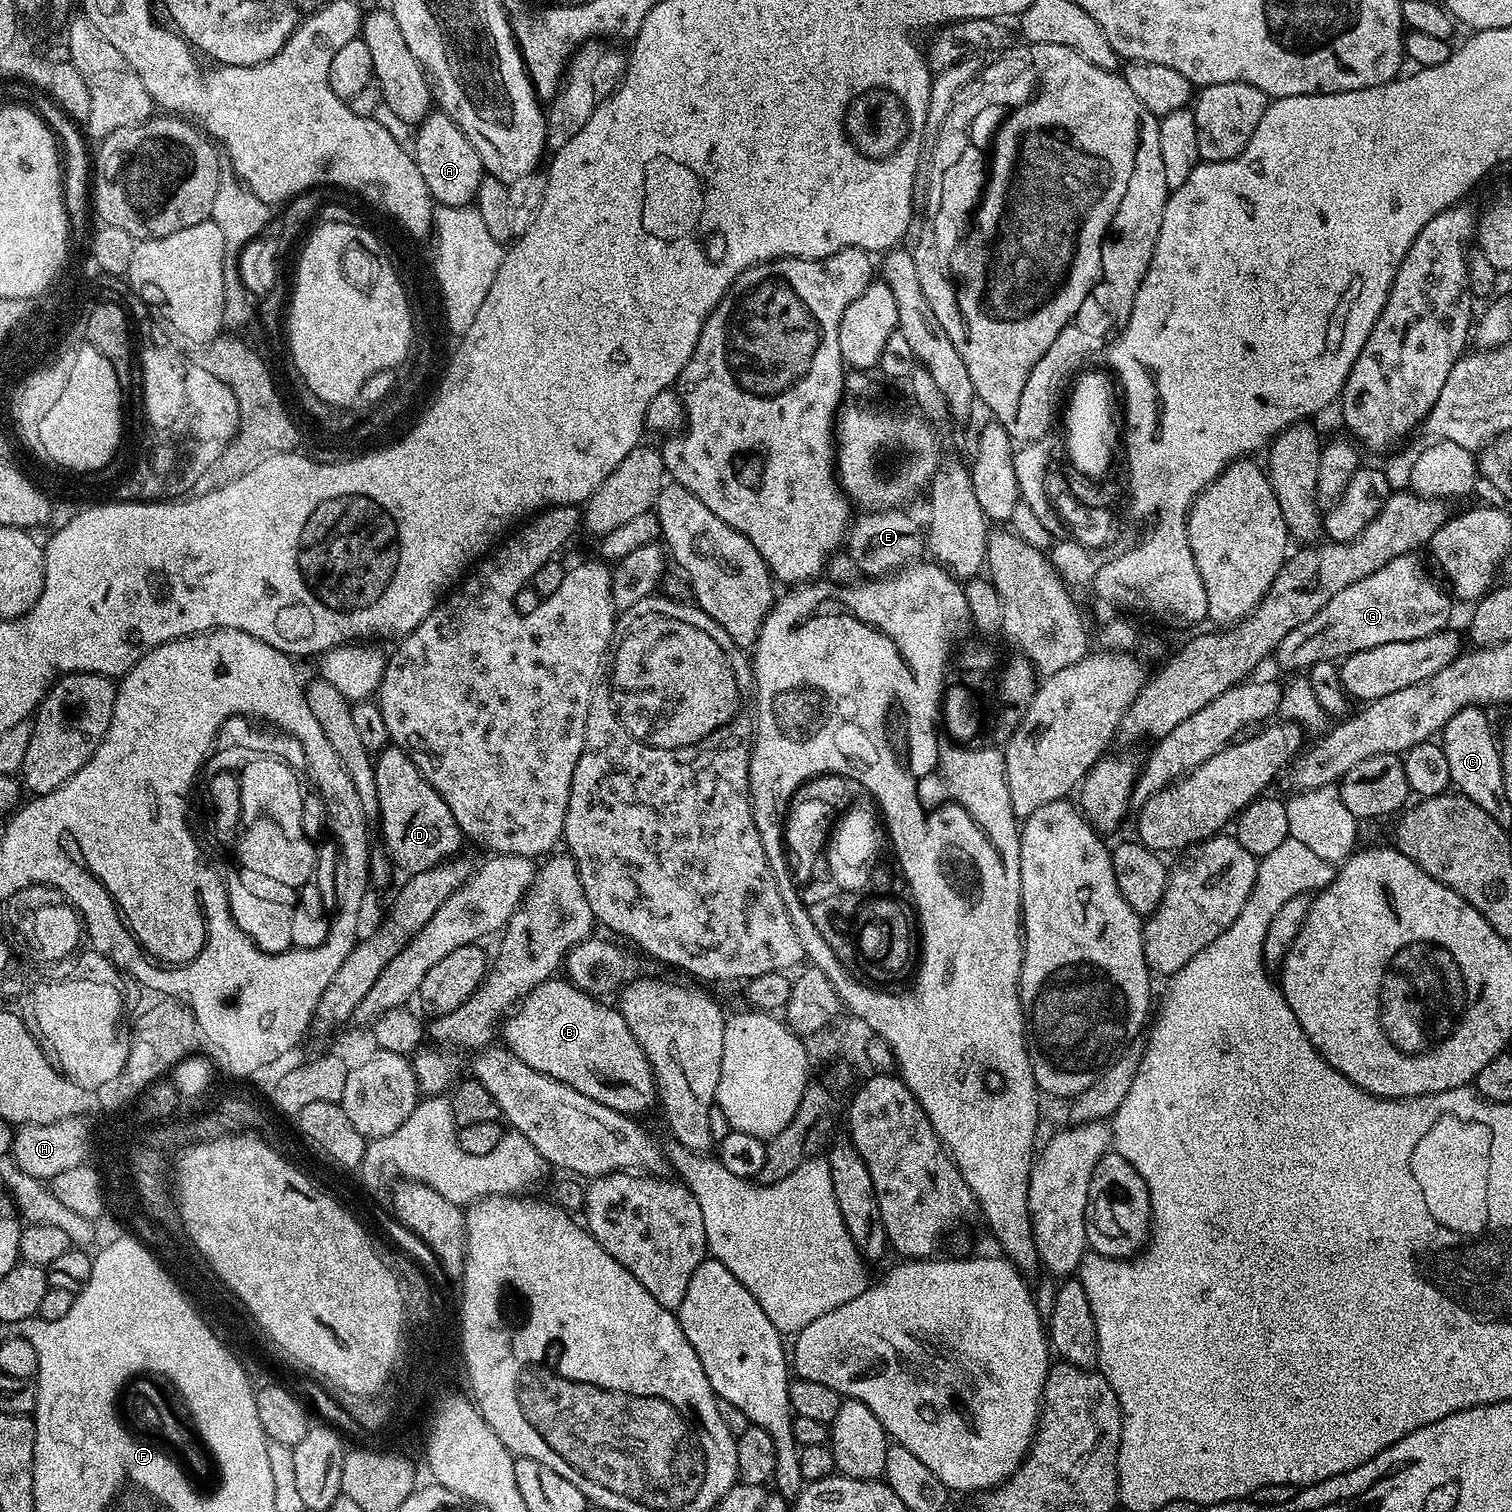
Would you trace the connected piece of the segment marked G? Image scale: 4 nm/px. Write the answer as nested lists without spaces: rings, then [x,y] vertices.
[[[1409,554],[1394,558],[1386,562],[1382,570],[1370,574],[1370,578],[1361,578],[1354,582],[1354,586],[1346,586],[1346,590],[1334,594],[1334,598],[1330,598],[1330,602],[1326,602],[1326,606],[1322,606],[1322,610],[1314,614],[1314,618],[1302,622],[1302,626],[1294,626],[1294,630],[1290,630],[1286,638],[1282,638],[1282,642],[1276,647],[1274,660],[1284,668],[1310,670],[1323,660],[1340,662],[1356,652],[1370,650],[1374,646],[1386,646],[1386,642],[1410,642],[1414,638],[1426,638],[1435,632],[1445,631],[1449,627],[1448,619],[1452,616],[1453,597],[1436,585],[1435,578],[1428,573],[1429,565],[1424,565],[1418,557],[1419,555]]]

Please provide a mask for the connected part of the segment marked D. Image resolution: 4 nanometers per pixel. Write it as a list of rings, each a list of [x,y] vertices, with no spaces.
[[[387,746],[375,757],[374,786],[378,790],[378,819],[384,835],[387,855],[404,874],[430,870],[451,860],[462,843],[460,827],[450,814],[450,806],[442,802],[442,794],[422,778],[422,770],[401,748]]]

